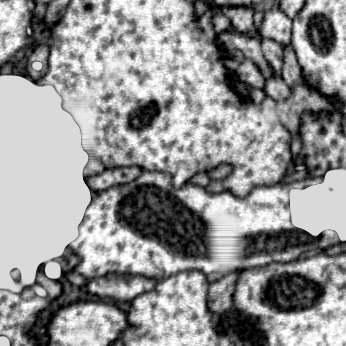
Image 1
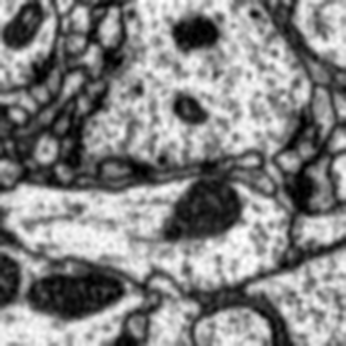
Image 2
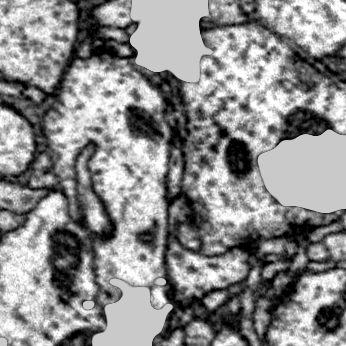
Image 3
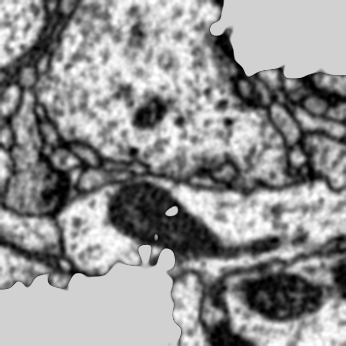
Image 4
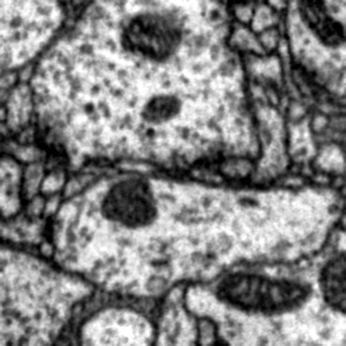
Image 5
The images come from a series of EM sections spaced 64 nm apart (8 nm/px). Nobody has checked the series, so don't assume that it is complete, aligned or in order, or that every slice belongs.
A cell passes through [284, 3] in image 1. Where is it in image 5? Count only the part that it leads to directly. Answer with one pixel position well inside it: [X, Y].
[277, 0]

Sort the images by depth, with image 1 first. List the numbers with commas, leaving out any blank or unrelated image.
1, 4, 2, 5, 3

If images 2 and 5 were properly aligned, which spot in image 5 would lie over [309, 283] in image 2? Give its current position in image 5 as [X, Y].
[36, 283]

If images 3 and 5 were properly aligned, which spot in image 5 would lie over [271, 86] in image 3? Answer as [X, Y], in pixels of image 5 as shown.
[97, 66]

